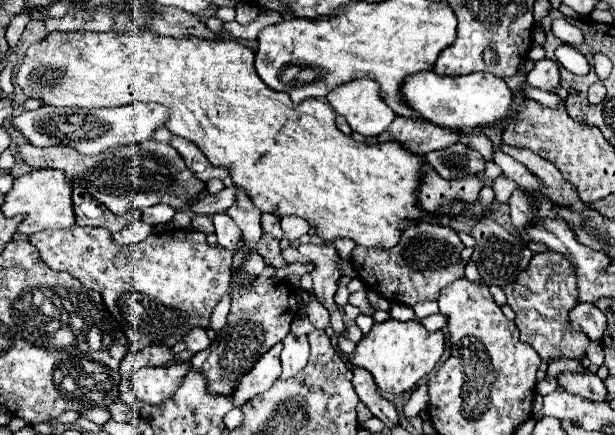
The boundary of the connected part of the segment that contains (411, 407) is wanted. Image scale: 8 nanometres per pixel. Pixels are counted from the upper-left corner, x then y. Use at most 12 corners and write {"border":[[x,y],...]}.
{"border":[[421,384],[409,396],[403,412],[419,416],[429,406],[427,386]]}

